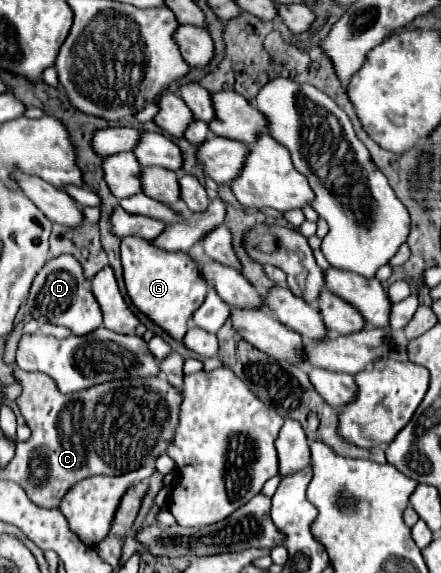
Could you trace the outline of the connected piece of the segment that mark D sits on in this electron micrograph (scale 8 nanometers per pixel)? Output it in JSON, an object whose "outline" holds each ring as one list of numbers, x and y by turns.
{"outline":[[60,254,44,264,44,268,36,274,32,286,30,286,30,296,28,296,28,310,34,320,40,320,40,312,46,314,46,320,56,326,70,328,72,334,76,336,86,336,88,332,94,332,96,328,102,326,102,312,100,304,96,302,94,294,90,288,84,286,84,270,80,262,70,256,70,254]]}

